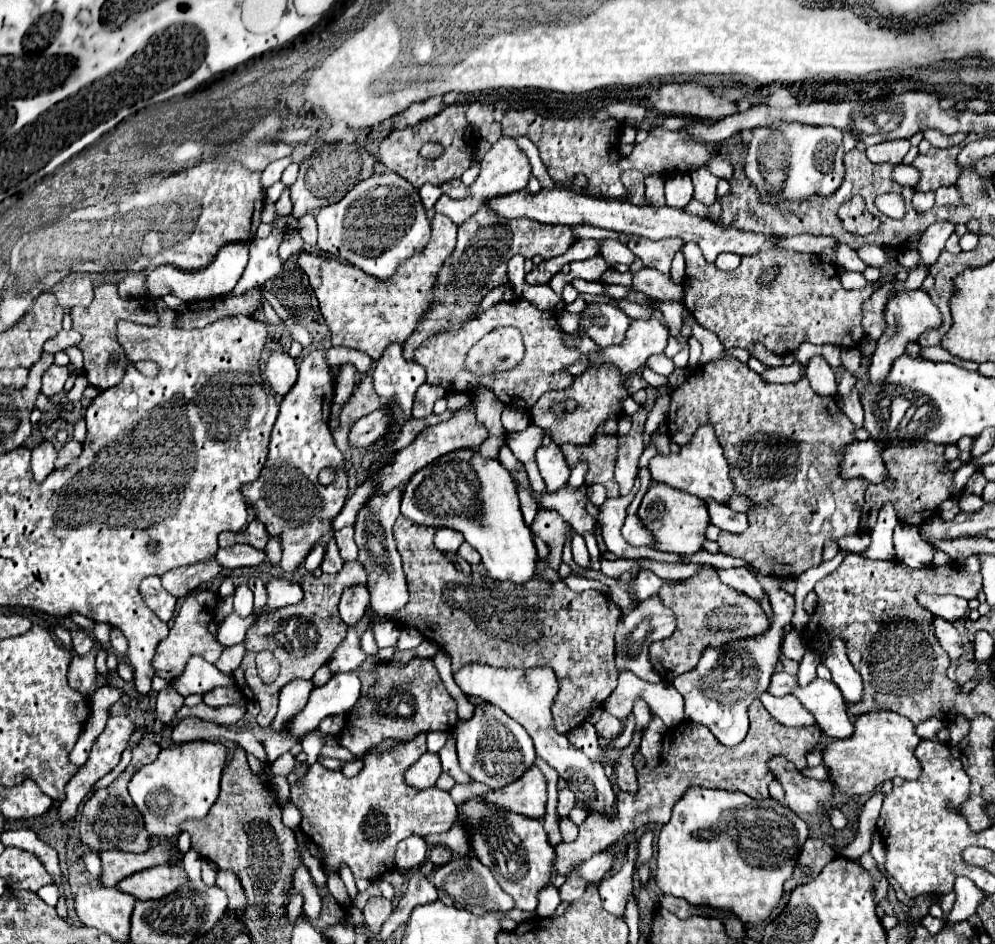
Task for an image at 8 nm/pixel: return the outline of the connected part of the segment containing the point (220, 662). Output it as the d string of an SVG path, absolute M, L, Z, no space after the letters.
M244 644L224 648L222 656L215 663L216 667L224 673L233 673L240 665L240 660L244 656Z

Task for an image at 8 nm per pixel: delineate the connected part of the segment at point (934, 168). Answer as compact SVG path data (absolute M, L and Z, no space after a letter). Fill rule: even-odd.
M968 134L966 140L954 148L946 148L946 150L938 150L938 148L930 148L926 154L918 154L916 160L912 162L912 166L922 174L918 186L914 190L938 190L940 186L952 186L958 180L958 174L962 172L962 168L958 166L958 154L962 150L962 146L966 146L972 140L978 140L978 134Z

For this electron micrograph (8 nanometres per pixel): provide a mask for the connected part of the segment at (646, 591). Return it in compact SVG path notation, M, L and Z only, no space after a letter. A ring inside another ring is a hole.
M642 570L636 578L636 584L634 584L634 590L638 594L638 598L644 598L644 596L652 596L652 594L658 594L660 586L662 584L675 584L676 582L682 582L682 580L662 580L658 578L652 570Z

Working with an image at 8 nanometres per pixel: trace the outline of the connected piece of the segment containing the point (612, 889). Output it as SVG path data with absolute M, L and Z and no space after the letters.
M634 838L628 846L628 862L622 866L622 870L614 876L608 876L598 888L604 910L608 910L614 916L622 916L626 908L626 894L632 892L632 874L634 874L634 858L636 858L636 844Z

